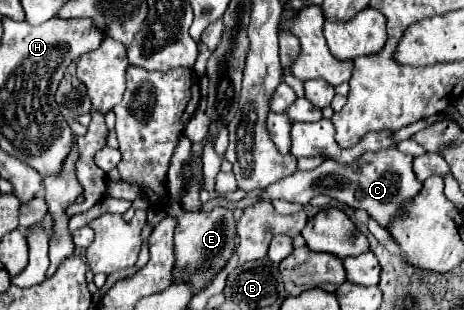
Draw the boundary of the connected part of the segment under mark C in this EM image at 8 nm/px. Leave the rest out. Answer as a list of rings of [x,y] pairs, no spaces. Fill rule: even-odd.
[[[388,148],[380,152],[366,152],[352,164],[340,164],[334,160],[326,160],[312,172],[302,172],[302,174],[292,174],[286,176],[272,186],[268,186],[258,198],[260,200],[288,200],[288,202],[298,202],[298,204],[308,204],[314,196],[326,194],[342,204],[348,204],[352,208],[362,208],[366,210],[372,218],[378,220],[382,228],[386,228],[386,222],[394,216],[400,214],[400,206],[406,198],[412,198],[412,194],[418,194],[422,190],[422,182],[416,178],[412,170],[412,160],[408,154],[402,154],[398,148]]]

